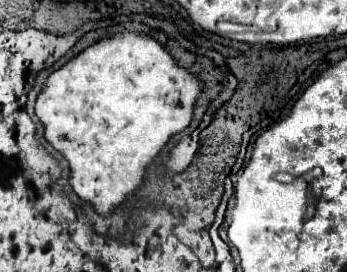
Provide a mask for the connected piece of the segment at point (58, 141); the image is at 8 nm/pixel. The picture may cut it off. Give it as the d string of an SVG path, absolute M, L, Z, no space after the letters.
M119 32L119 34L113 34L113 36L105 36L101 40L97 40L95 44L87 46L83 52L79 52L75 58L71 58L67 64L63 64L63 68L51 72L45 80L45 86L43 90L39 92L37 96L37 102L35 102L35 116L39 118L39 122L43 124L43 136L45 140L67 160L69 164L69 186L73 188L73 192L83 200L83 202L89 202L97 214L101 216L107 216L111 214L115 208L119 208L127 196L131 196L135 190L139 190L143 184L145 184L145 174L147 174L147 168L149 164L159 156L159 152L167 146L167 142L179 134L181 130L185 130L191 120L193 120L193 110L195 110L195 102L199 100L199 96L203 94L205 90L205 84L201 80L197 80L191 70L183 68L173 56L171 52L159 42L155 40L153 36L147 36L143 32Z

